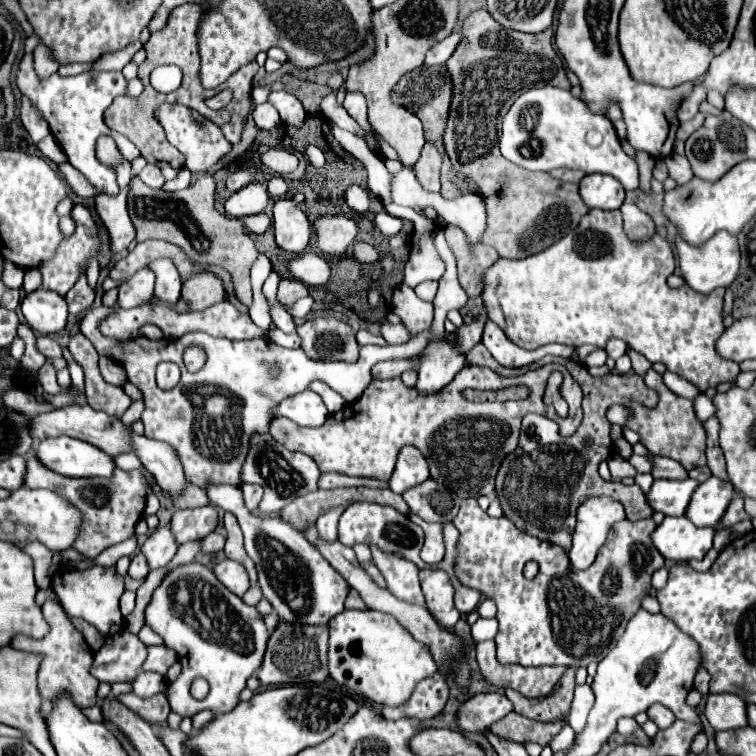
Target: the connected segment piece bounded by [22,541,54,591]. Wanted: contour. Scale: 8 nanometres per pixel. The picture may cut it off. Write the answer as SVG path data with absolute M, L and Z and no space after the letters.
M38 541L26 543L22 547L22 551L26 555L30 555L32 561L34 561L34 573L36 573L36 585L38 585L38 589L42 589L42 591L50 589L50 571L52 571L52 555L54 555L54 551L44 547Z

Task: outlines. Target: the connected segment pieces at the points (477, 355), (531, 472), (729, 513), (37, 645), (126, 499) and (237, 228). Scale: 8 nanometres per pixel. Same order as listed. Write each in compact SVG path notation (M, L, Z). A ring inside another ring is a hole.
M478 343L472 351L466 353L466 361L468 361L468 365L486 365L486 367L490 367L492 371L496 371L498 375L520 375L520 373L522 373L522 369L506 369L506 367L502 367L502 365L488 353L488 349L486 349L482 343Z
M558 359L576 383L584 391L584 419L576 433L566 439L566 443L554 443L544 445L538 441L532 441L530 435L520 435L520 445L504 457L502 467L496 475L496 495L500 497L500 505L504 511L504 517L508 517L520 531L534 535L538 539L544 539L552 545L564 547L564 551L570 551L572 545L572 531L576 527L576 511L588 497L612 497L620 501L626 509L626 517L630 521L640 521L652 517L652 507L648 505L646 495L640 491L640 487L626 487L620 481L604 481L598 475L598 463L606 461L612 455L612 437L610 437L610 423L606 419L606 411L614 403L628 403L636 401L648 409L656 407L658 397L656 391L648 389L642 381L642 377L634 373L618 375L608 373L602 379L594 379L584 365L574 363L570 359Z
M734 497L734 499L730 501L724 517L722 517L720 523L716 525L716 529L720 529L720 527L730 527L730 525L734 525L734 523L738 523L738 521L744 521L744 519L752 519L752 517L744 511L744 499L742 499L742 497Z
M48 599L42 605L42 613L44 613L46 623L50 625L48 635L44 635L40 639L34 639L34 637L28 637L28 635L14 635L10 645L14 649L20 649L20 651L36 651L36 653L42 655L42 663L40 663L40 669L38 669L38 689L40 689L40 695L44 699L52 701L52 699L56 699L56 695L68 693L68 695L72 695L74 703L82 709L96 705L98 703L98 699L96 699L98 679L90 675L90 665L92 665L92 659L94 659L92 649L84 641L82 633L72 625L70 617L64 613L64 609L58 601Z
M30 451L28 457L28 473L26 473L26 487L46 487L74 503L82 511L84 519L84 531L80 531L78 541L74 543L74 549L78 549L82 555L94 559L98 557L100 551L104 551L110 545L122 543L130 537L134 537L134 525L142 517L144 505L146 505L146 495L148 489L152 487L152 479L144 471L122 471L116 469L110 479L104 477L90 477L90 479L68 479L60 477L52 471L48 471L36 455Z
M202 175L194 185L176 193L152 189L134 177L128 195L128 211L136 227L136 241L162 239L178 245L196 263L224 267L234 277L234 289L240 303L252 303L250 270L258 256L258 250L252 237L244 231L240 219L230 219L216 211L212 175Z

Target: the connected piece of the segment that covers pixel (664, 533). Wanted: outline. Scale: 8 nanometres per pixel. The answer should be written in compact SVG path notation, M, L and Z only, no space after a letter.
M664 517L654 529L654 545L668 561L702 559L712 549L714 527L696 527L688 517Z

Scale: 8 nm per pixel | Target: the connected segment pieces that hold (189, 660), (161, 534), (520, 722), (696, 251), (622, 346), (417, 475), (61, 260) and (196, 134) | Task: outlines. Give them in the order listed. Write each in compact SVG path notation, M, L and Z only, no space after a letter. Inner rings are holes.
M200 563L182 565L166 575L162 585L154 591L150 605L146 607L146 625L150 625L158 635L162 635L164 643L178 653L182 675L168 685L168 703L172 711L182 717L192 717L204 709L212 709L214 713L232 711L238 705L240 691L246 687L246 679L258 671L268 641L268 629L256 607L244 605L238 595L230 593L214 577L214 573ZM196 677L202 677L210 683L210 693L202 701L190 695L190 685Z
M168 525L158 527L154 533L150 533L146 543L142 545L142 553L146 555L150 569L158 569L170 563L176 551L178 551L178 543L176 539L172 539L172 531Z
M510 713L504 719L500 719L500 723L494 723L490 729L492 729L494 735L514 739L518 743L534 741L534 743L540 743L540 745L548 745L548 741L556 733L560 733L560 729L566 723L568 723L566 719L558 719L558 721L552 721L552 723L540 723L540 721L524 719L524 715Z
M718 231L706 245L702 247L690 247L688 243L676 239L676 249L680 257L680 269L682 277L698 293L710 293L718 287L728 287L734 279L736 273L740 271L740 251L738 251L738 241L732 237L728 231Z
M610 339L608 345L606 345L606 351L608 351L608 357L618 359L618 357L622 357L622 355L628 351L628 347L626 347L626 343L620 341L620 339Z
M404 447L398 455L392 477L388 479L388 487L394 493L404 493L406 489L426 481L428 477L430 477L430 473L428 473L428 463L426 463L424 455L420 455L420 451L416 451L416 447Z
M76 205L76 207L72 209L72 219L76 221L76 231L74 231L74 235L72 235L66 243L60 245L60 251L58 251L50 261L46 261L46 263L40 267L42 277L44 277L42 287L44 287L44 289L52 289L52 291L56 291L58 295L66 295L66 293L74 287L74 283L78 281L78 277L80 277L82 273L86 273L86 269L88 269L88 259L90 259L90 257L98 259L98 255L100 255L100 231L98 231L98 225L96 225L96 221L92 219L90 211L88 211L84 205Z
M162 105L156 111L156 117L160 119L168 141L186 157L186 169L192 173L208 173L216 163L222 161L224 155L232 151L232 145L224 139L224 133L216 123L192 109L186 109L184 105Z

